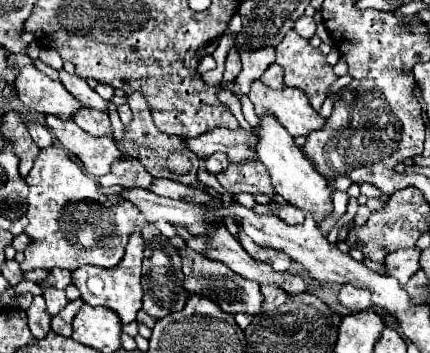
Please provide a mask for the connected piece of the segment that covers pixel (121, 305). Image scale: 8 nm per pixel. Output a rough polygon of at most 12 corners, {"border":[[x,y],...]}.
{"border":[[133,231],[113,269],[81,267],[73,285],[121,323],[143,305],[143,239]]}

